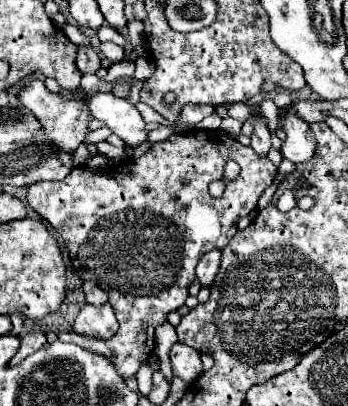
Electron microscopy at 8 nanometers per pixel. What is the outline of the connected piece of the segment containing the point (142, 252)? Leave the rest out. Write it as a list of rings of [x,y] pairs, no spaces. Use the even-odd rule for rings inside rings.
[[[195,130],[185,136],[171,136],[165,142],[153,144],[135,162],[121,164],[111,170],[89,172],[83,166],[73,168],[63,180],[47,180],[31,184],[27,190],[29,206],[43,216],[61,236],[69,250],[71,266],[81,280],[103,284],[109,302],[117,314],[119,330],[111,340],[87,340],[75,332],[59,334],[61,342],[77,344],[85,350],[105,356],[117,368],[117,374],[129,378],[137,374],[139,366],[155,350],[155,328],[167,322],[167,314],[185,304],[189,284],[195,280],[195,266],[199,256],[211,250],[223,250],[237,232],[237,222],[257,208],[263,190],[273,182],[277,166],[267,156],[257,156],[251,146],[243,146],[223,132]],[[235,160],[241,172],[235,180],[225,184],[221,198],[211,198],[209,184],[221,180],[225,164]]]

